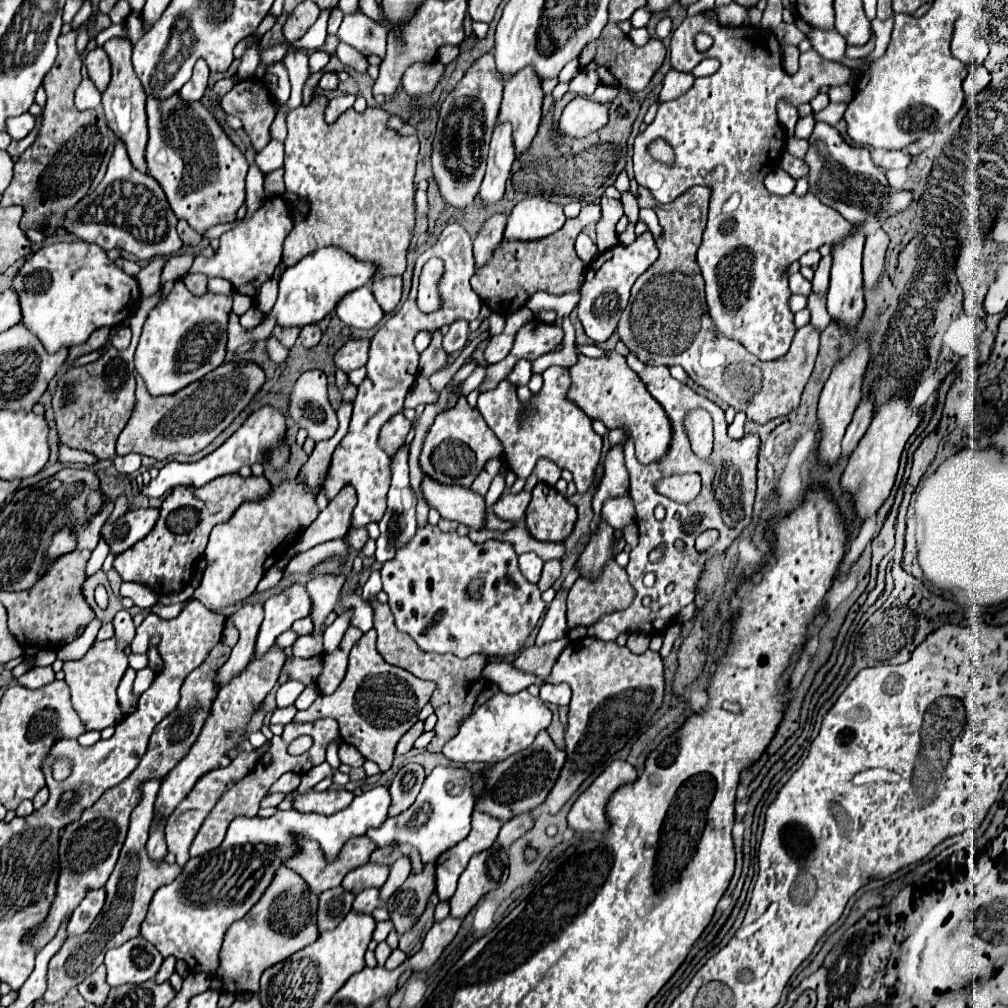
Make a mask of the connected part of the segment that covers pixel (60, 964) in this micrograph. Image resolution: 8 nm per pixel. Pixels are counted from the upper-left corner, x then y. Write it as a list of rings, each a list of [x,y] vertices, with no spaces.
[[[148,779],[142,781],[142,799],[140,805],[136,805],[136,809],[130,815],[130,827],[128,827],[128,837],[124,841],[120,859],[106,883],[106,891],[108,891],[108,899],[104,903],[104,909],[100,913],[98,921],[94,923],[84,935],[80,937],[70,937],[64,941],[62,949],[50,959],[48,965],[48,989],[44,993],[44,1001],[48,1003],[56,1003],[62,1001],[66,997],[66,993],[80,985],[80,981],[90,975],[102,961],[104,961],[104,953],[112,947],[120,947],[122,943],[126,943],[128,939],[138,935],[140,923],[146,917],[150,899],[154,895],[154,891],[160,885],[166,885],[168,881],[176,879],[180,875],[180,867],[178,865],[168,865],[168,863],[154,863],[148,859],[146,853],[146,841],[148,841],[148,829],[150,829],[150,821],[154,815],[154,799],[156,793],[160,789],[160,779]]]

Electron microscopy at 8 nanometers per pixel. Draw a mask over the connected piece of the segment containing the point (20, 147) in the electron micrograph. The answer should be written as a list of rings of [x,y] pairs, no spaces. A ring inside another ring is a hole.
[[[41,116],[36,118],[36,123],[33,130],[26,136],[24,139],[20,141],[12,141],[10,145],[7,147],[6,151],[8,154],[13,156],[20,156],[36,139],[39,128],[41,126]]]

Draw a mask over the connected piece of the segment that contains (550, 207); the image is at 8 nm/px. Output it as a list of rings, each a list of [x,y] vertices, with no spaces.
[[[542,197],[520,201],[508,215],[504,241],[536,241],[556,233],[566,221],[562,205],[550,203]]]

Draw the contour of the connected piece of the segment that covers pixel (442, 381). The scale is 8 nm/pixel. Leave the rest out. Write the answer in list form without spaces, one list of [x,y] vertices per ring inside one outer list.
[[[489,331],[482,333],[480,336],[472,340],[462,350],[460,355],[455,359],[452,364],[449,364],[446,368],[438,371],[429,377],[429,383],[431,387],[440,392],[446,387],[446,385],[452,380],[455,373],[466,363],[466,360],[472,355],[476,347],[485,339],[490,337]]]

